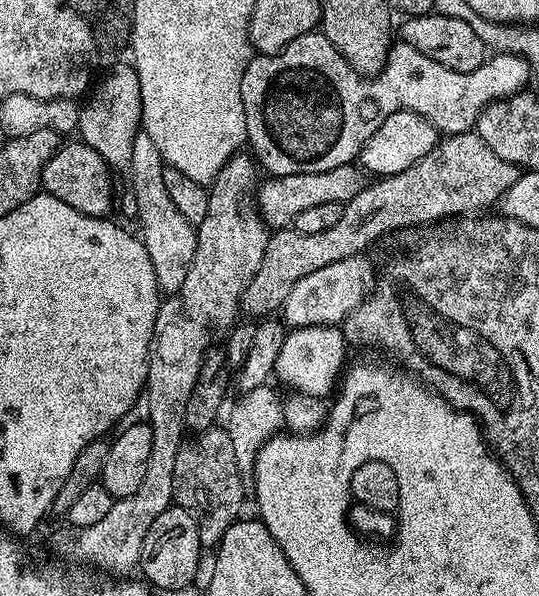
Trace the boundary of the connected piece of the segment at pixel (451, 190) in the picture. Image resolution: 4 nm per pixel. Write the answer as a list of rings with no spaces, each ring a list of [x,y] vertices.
[[[478,132],[452,134],[440,140],[432,150],[417,164],[405,168],[405,172],[397,172],[380,177],[372,184],[364,185],[361,192],[353,200],[344,203],[341,219],[337,224],[321,233],[297,232],[294,227],[276,229],[267,239],[265,256],[261,256],[261,268],[249,280],[245,292],[239,297],[240,311],[248,319],[262,320],[274,315],[282,307],[284,300],[293,292],[293,284],[301,280],[301,276],[309,276],[309,272],[317,272],[317,268],[326,268],[328,264],[337,264],[337,260],[353,258],[364,253],[370,242],[378,240],[382,234],[391,234],[394,230],[403,230],[406,226],[423,226],[426,222],[439,222],[442,218],[451,218],[454,214],[471,216],[474,210],[483,210],[502,199],[509,188],[518,180],[521,171],[509,160],[501,160],[485,140],[481,140]]]

